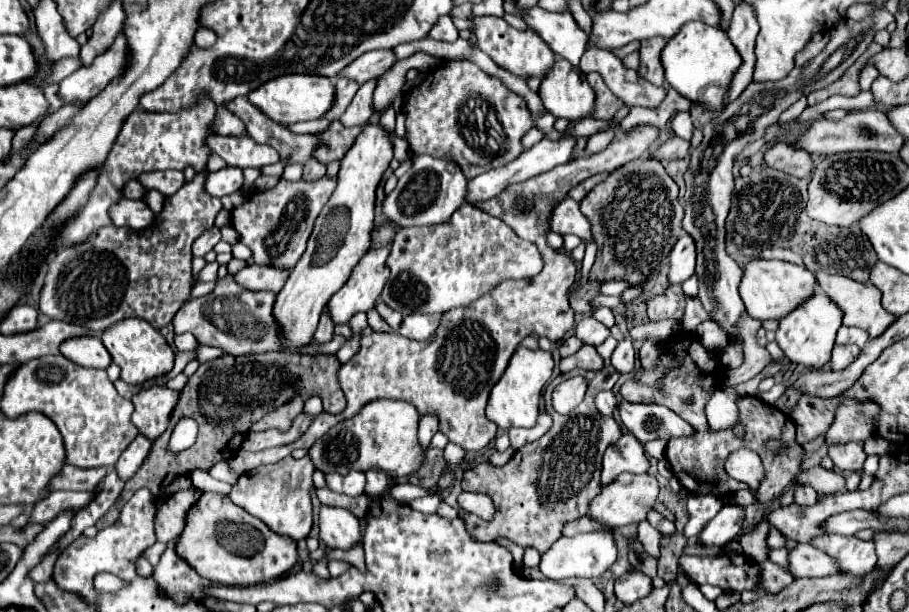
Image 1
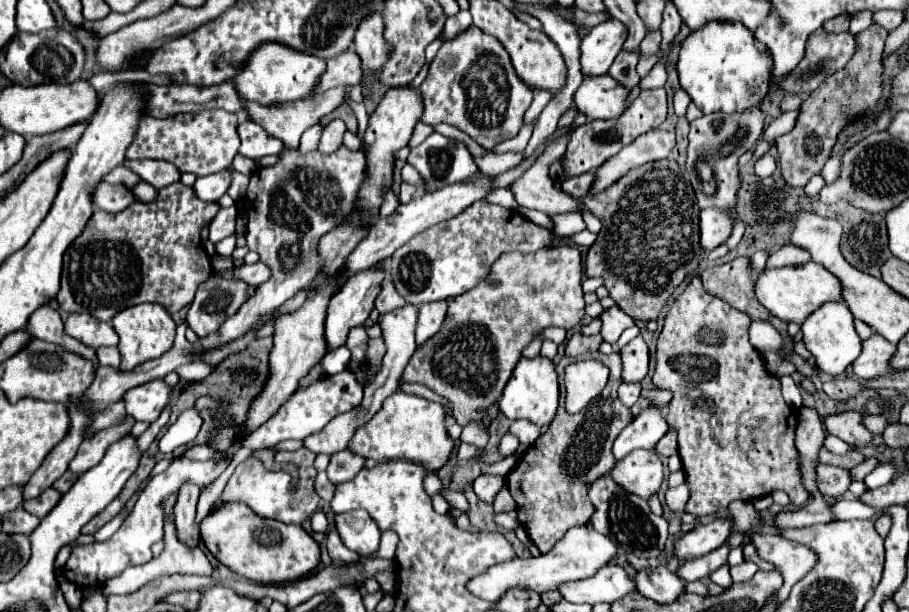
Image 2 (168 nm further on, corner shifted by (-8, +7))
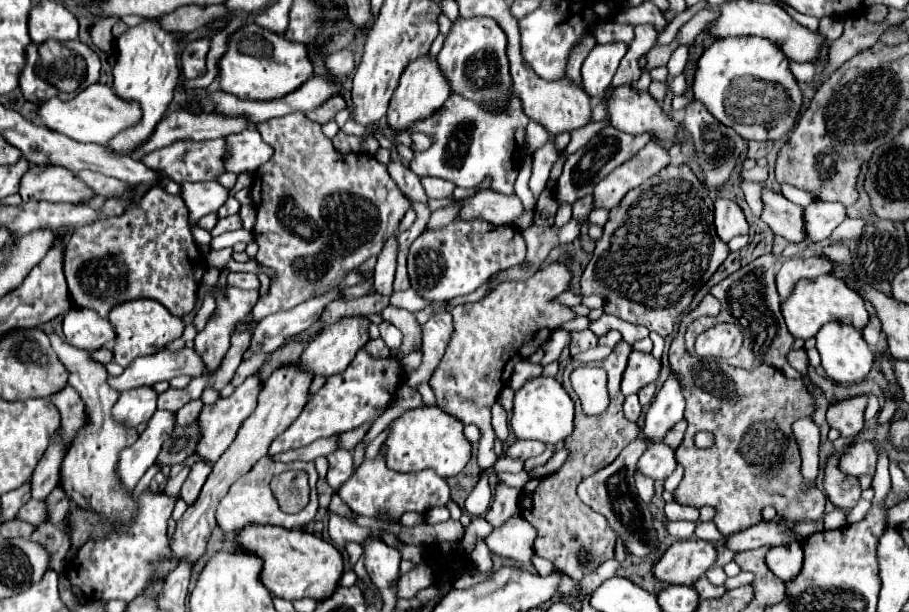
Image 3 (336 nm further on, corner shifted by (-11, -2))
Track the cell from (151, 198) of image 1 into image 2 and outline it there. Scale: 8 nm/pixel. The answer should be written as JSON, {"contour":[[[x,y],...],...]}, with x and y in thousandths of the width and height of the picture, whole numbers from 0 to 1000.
{"contour":[[[153,297],[153,301],[146,307],[146,317],[151,320],[153,330],[164,330],[164,327],[171,327],[171,324],[173,324],[173,307],[168,307],[166,301]]]}

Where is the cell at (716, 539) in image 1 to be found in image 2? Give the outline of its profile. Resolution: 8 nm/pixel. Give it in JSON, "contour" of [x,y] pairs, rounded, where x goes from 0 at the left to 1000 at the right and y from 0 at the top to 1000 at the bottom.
{"contour":[[[789,846],[780,856],[767,856],[760,869],[743,886],[743,908],[747,912],[769,912],[791,895],[804,873],[804,850]]]}

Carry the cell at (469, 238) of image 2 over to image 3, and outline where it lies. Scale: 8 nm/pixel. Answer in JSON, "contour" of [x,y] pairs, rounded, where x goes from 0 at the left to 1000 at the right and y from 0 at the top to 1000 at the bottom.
{"contour":[[[497,361],[484,377],[466,377],[451,404],[449,446],[453,472],[469,492],[493,492],[524,475],[539,449],[574,430],[579,397],[561,368],[546,371],[535,361]]]}

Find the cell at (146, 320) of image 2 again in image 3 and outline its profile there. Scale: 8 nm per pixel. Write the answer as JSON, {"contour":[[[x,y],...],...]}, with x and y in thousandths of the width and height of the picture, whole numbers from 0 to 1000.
{"contour":[[[152,489],[152,492],[136,492],[136,498],[128,498],[119,511],[121,528],[125,531],[128,560],[125,560],[125,590],[134,600],[141,600],[150,583],[167,580],[180,570],[183,560],[200,551],[202,528],[200,521],[191,518],[180,498],[167,489]]]}

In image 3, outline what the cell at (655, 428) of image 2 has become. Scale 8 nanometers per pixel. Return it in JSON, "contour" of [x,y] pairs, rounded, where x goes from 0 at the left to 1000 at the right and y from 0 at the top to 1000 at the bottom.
{"contour":[[[737,609],[711,675],[711,698],[706,708],[715,721],[728,717],[741,691],[752,685],[752,662],[748,616],[746,609]]]}

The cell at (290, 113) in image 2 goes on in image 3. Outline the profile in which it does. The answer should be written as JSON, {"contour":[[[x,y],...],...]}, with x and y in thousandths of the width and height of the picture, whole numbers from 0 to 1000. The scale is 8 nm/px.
{"contour":[[[205,181],[185,185],[167,214],[163,230],[154,237],[154,243],[147,243],[143,257],[161,257],[163,250],[189,237],[189,230],[227,230],[227,227],[240,227],[249,224],[253,217],[264,217],[266,211],[275,208],[268,191],[244,191],[244,188],[213,188]]]}

